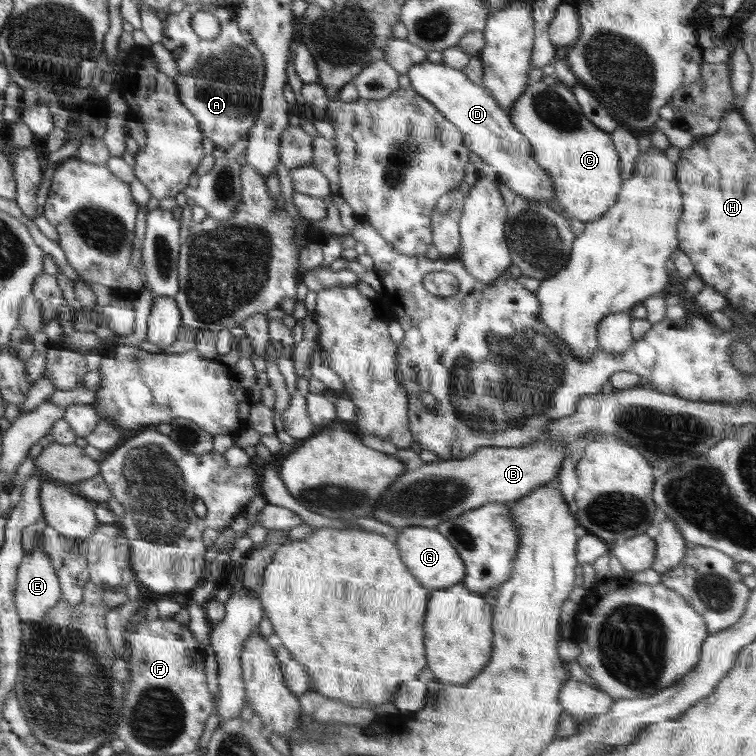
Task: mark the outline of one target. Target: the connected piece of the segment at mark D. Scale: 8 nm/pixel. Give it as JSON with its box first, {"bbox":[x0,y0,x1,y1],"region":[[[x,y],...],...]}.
{"bbox":[407,60,555,201],"region":[[[429,60],[415,64],[407,70],[411,88],[431,102],[462,134],[463,143],[469,151],[475,152],[482,158],[484,164],[488,164],[494,171],[500,174],[503,182],[516,194],[532,197],[537,201],[547,201],[555,198],[553,192],[553,180],[537,165],[533,157],[529,140],[524,137],[512,124],[510,115],[499,107],[496,99],[478,83],[472,82],[461,70],[445,65],[443,62],[434,64]]]}

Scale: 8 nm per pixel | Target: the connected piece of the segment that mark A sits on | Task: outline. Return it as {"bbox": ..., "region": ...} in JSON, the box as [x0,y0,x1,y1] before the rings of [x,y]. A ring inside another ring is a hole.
{"bbox":[160,3,265,151],"region":[[[189,3],[180,12],[168,13],[162,21],[160,40],[172,52],[178,66],[178,77],[174,78],[178,98],[192,111],[200,132],[223,151],[248,138],[260,110],[265,79],[262,51],[242,36],[236,17],[235,8]],[[198,11],[210,11],[219,20],[220,32],[216,38],[206,40],[192,30],[190,21]]]}

